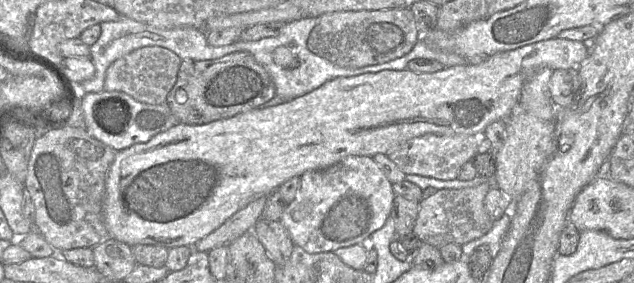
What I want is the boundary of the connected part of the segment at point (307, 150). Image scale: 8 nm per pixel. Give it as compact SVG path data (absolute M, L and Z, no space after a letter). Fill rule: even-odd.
M553 38L515 50L498 52L487 57L485 61L479 65L467 64L445 67L441 71L434 73L415 73L409 69L405 69L401 71L383 70L377 73L365 73L352 77L338 77L324 83L322 86L304 96L276 106L266 108L259 107L237 114L231 118L216 120L203 125L177 124L164 132L156 134L145 143L134 144L116 153L115 159L107 172L105 180L105 196L103 200L103 220L108 232L108 237L112 237L129 246L148 244L163 246L165 248L180 246L192 247L197 241L216 230L237 211L260 197L268 197L276 191L282 183L294 176L300 177L307 171L326 169L350 155L373 157L379 153L387 154L394 151L408 140L425 134L437 134L441 136L483 135L485 128L489 124L499 120L506 121L514 107L519 103L519 97L524 83L538 69L543 67L552 70L577 68L587 56L588 50L583 42Z

